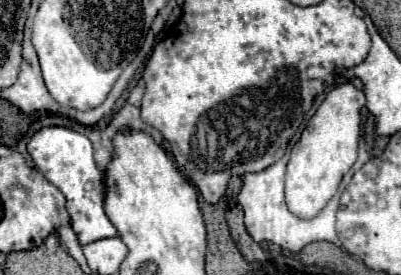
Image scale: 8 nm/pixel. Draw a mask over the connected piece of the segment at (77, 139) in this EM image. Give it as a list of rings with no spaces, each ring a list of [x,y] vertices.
[[[45,127],[31,137],[27,147],[37,171],[41,171],[45,179],[51,181],[65,195],[67,211],[71,215],[71,227],[77,233],[79,245],[87,245],[105,237],[115,237],[117,229],[103,211],[103,173],[97,169],[93,161],[91,141],[85,135],[71,129]]]

